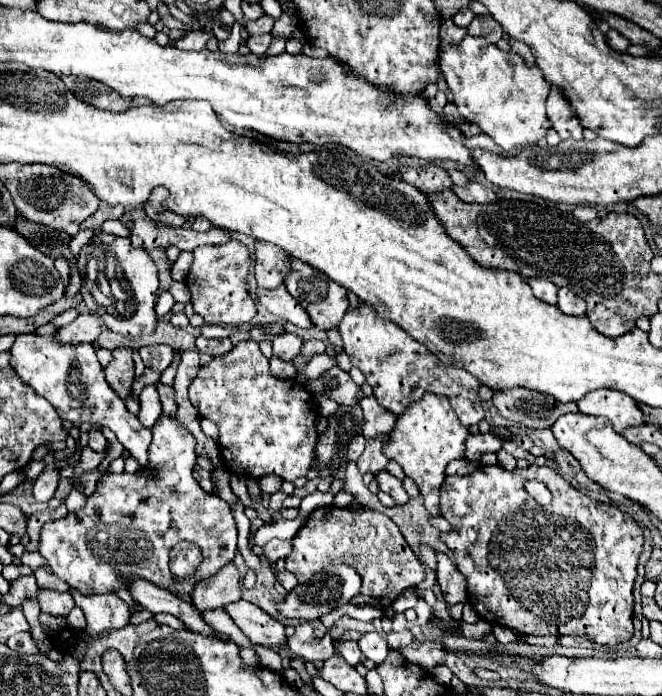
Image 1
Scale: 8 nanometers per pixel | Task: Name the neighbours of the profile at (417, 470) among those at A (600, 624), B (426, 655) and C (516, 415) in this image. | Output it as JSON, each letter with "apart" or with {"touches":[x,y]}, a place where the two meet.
{"A":{"touches":[439,495]},"B":"apart","C":"apart"}

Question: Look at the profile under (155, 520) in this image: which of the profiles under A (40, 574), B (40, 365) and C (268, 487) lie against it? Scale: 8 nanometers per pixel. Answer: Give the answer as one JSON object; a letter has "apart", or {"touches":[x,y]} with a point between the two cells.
{"A":{"touches":[62,581]},"B":{"touches":[150,441]},"C":"apart"}

